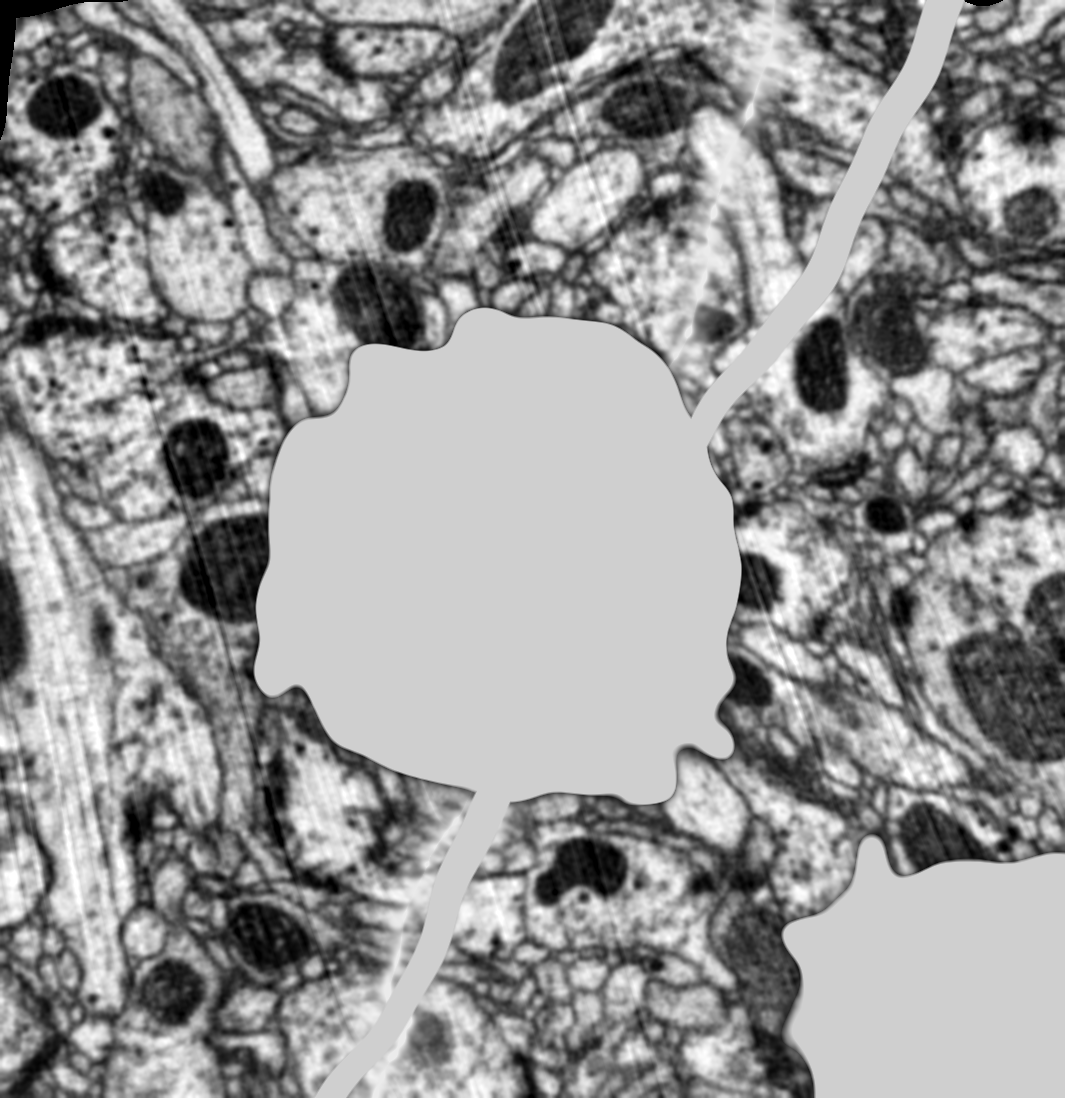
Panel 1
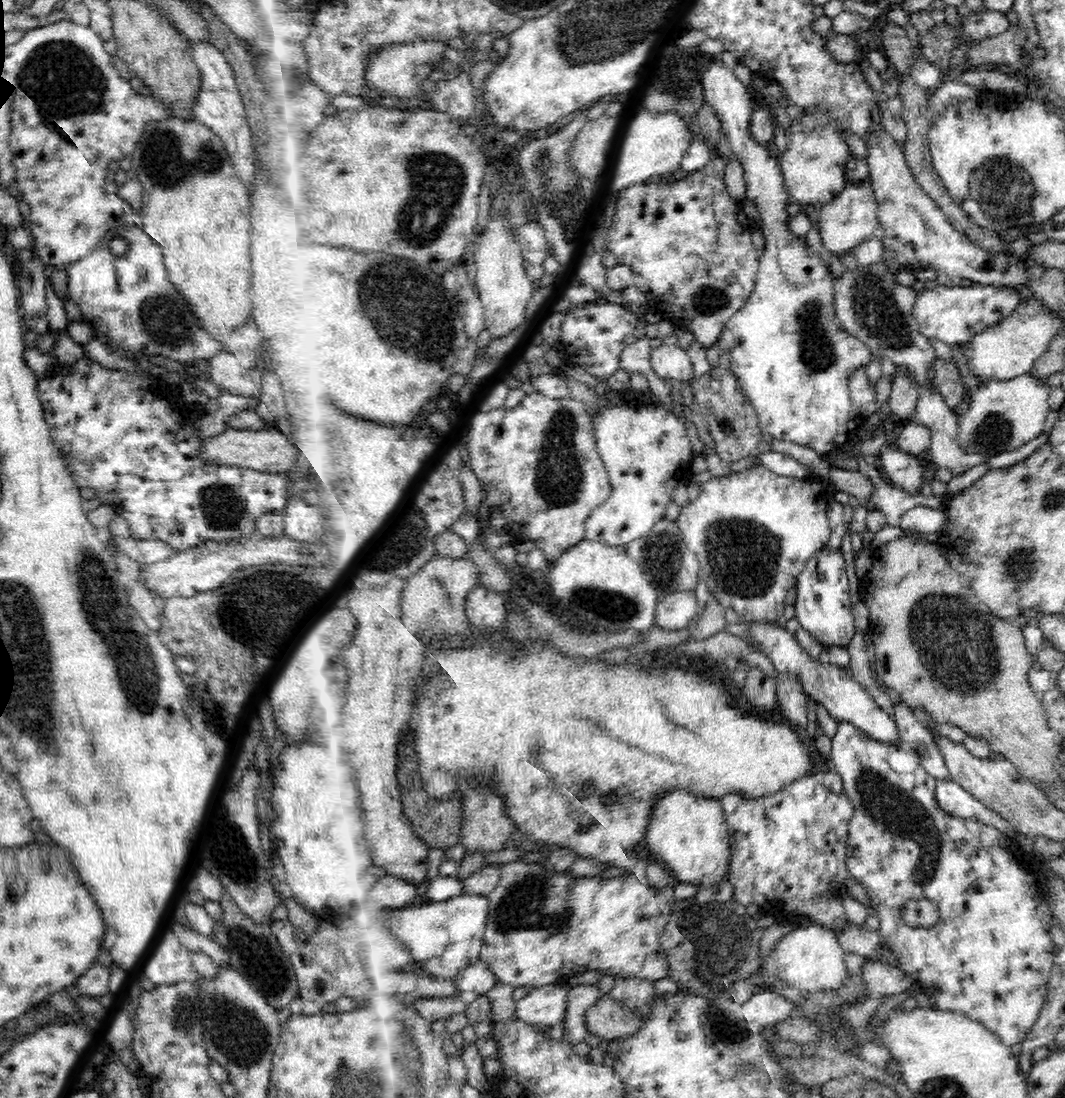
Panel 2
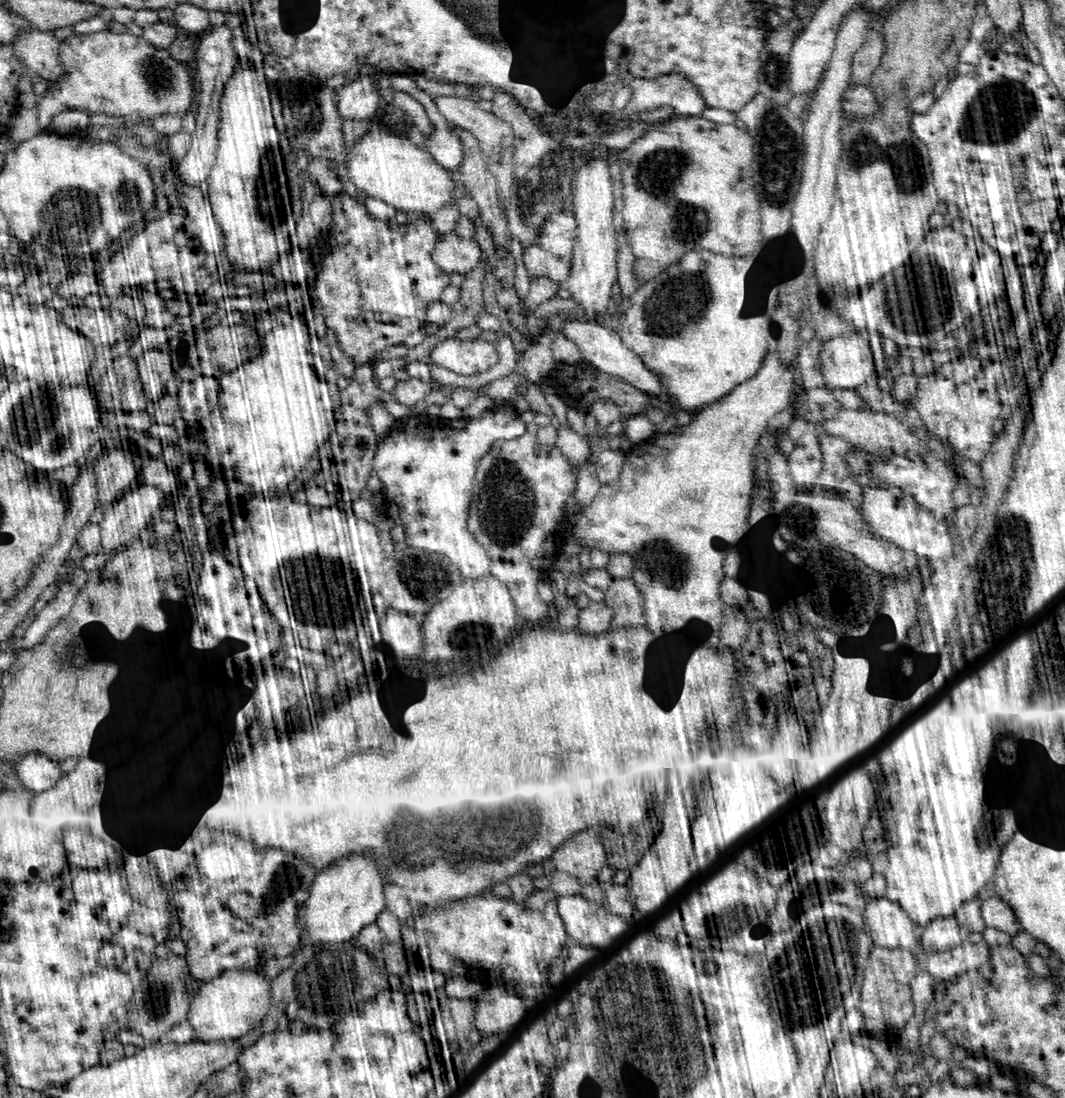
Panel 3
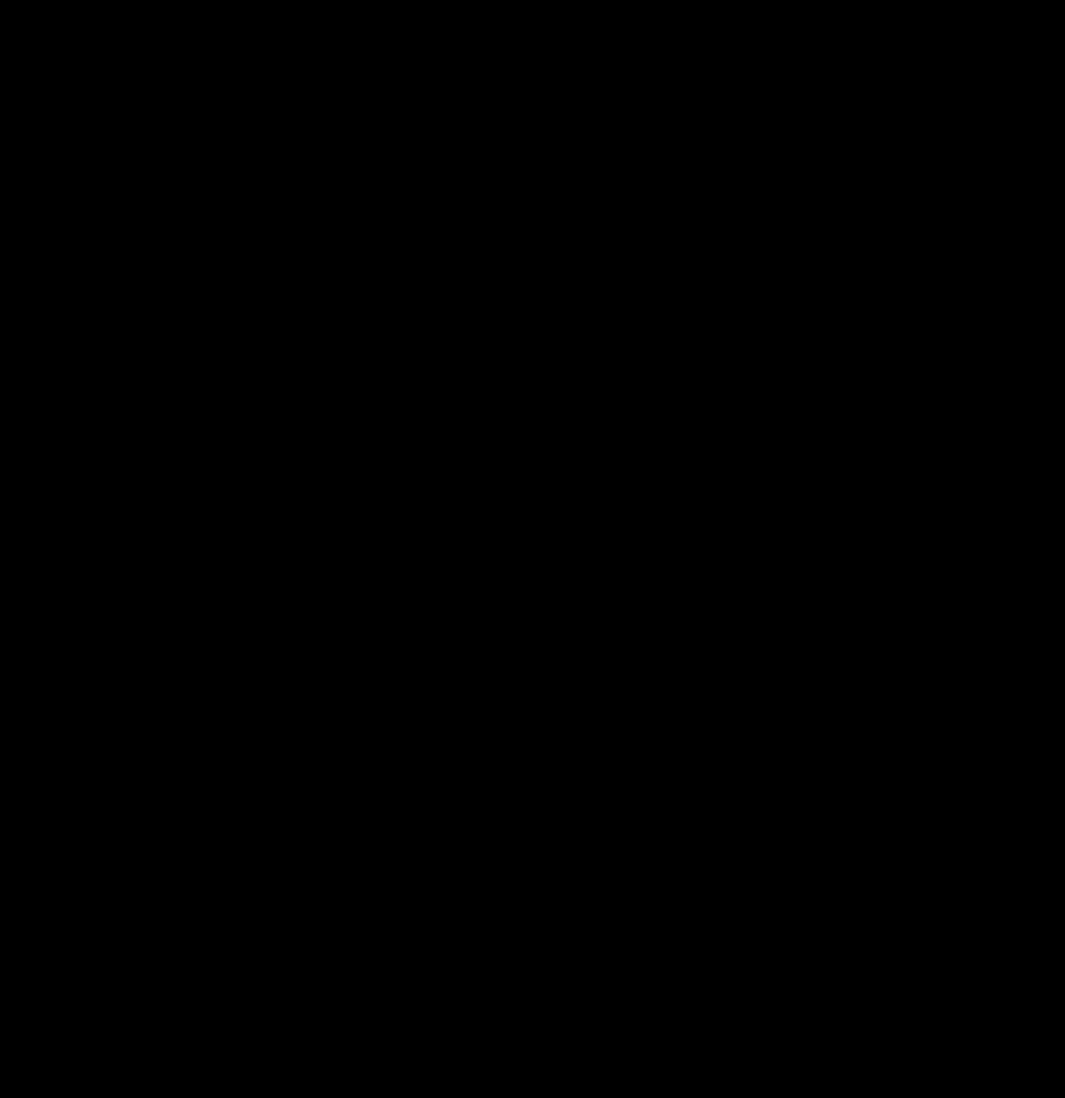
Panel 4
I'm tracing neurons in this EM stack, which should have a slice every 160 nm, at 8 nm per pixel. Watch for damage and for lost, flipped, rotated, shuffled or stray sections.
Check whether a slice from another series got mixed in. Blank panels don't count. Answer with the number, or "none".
none

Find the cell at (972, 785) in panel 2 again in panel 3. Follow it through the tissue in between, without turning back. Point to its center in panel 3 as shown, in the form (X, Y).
(76, 790)

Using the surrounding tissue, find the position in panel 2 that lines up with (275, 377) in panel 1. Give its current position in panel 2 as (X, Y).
(295, 415)

